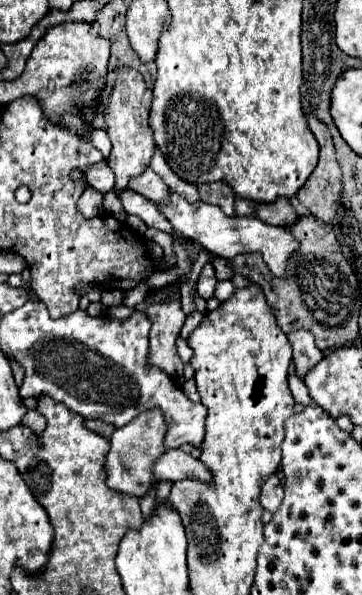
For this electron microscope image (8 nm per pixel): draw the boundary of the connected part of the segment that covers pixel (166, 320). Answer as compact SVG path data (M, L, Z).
M155 299L151 305L141 303L137 309L143 309L153 321L151 335L149 335L149 355L147 355L149 365L159 367L177 385L181 385L185 381L183 379L185 363L177 355L177 345L175 345L179 331L185 323L185 313L181 309L181 301L165 299L161 303L159 299Z

